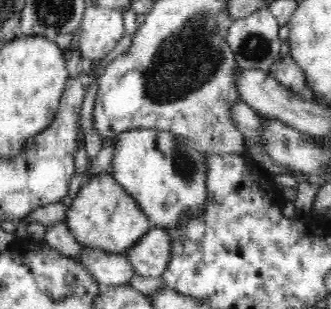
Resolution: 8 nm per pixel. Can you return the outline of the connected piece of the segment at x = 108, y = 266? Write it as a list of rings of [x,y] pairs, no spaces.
[[[83,247],[80,256],[73,258],[80,261],[103,288],[130,285],[137,275],[132,263],[122,254]]]

